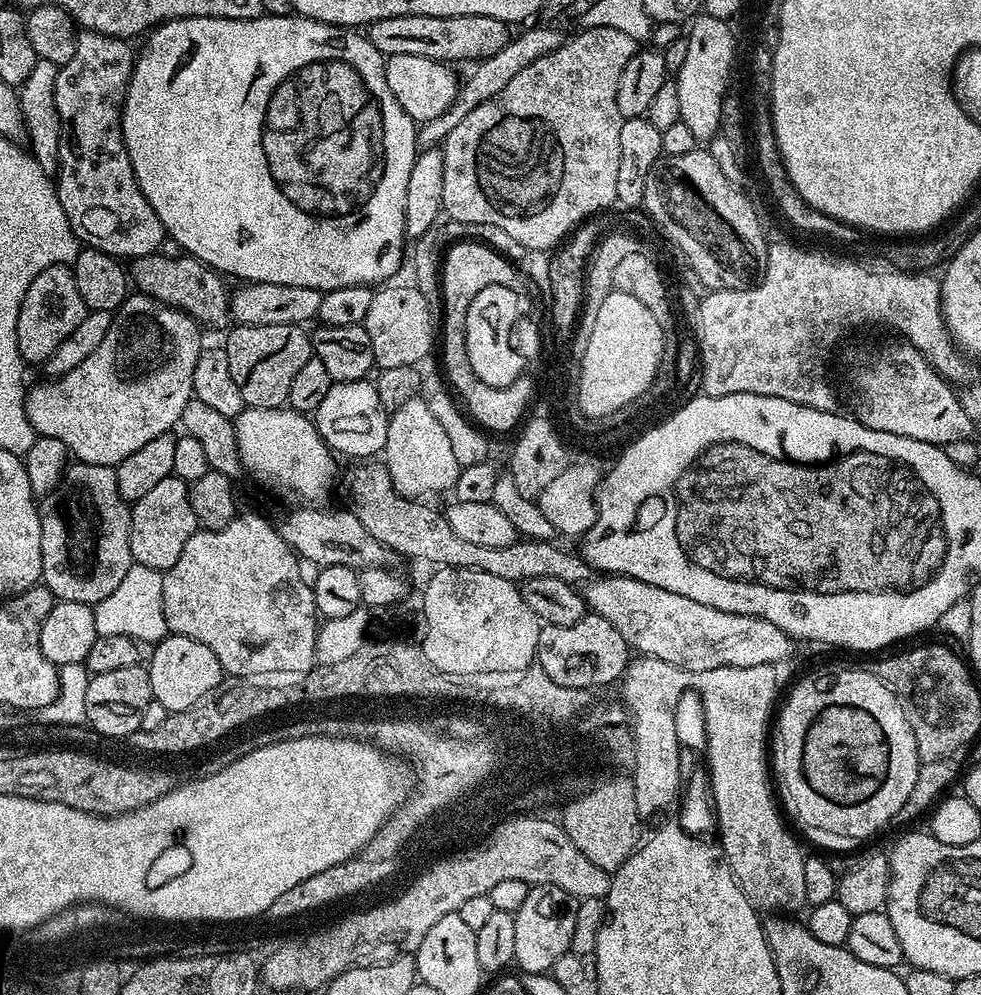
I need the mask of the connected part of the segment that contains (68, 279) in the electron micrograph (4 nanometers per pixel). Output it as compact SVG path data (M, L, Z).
M55 264L46 270L42 270L42 274L38 274L38 278L34 278L34 282L30 282L30 290L26 290L26 298L22 298L22 310L18 310L18 350L22 354L22 358L29 365L43 365L44 361L51 358L58 350L58 346L62 346L62 342L66 342L67 336L78 326L78 322L82 322L82 318L89 313L88 307L82 302L82 294L78 294L78 282L74 282L74 274L71 267L67 264Z

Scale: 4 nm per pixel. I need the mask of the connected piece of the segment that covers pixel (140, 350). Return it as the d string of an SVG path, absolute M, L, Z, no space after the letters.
M143 294L129 295L123 306L116 309L106 338L102 338L98 350L94 350L94 354L90 354L90 358L86 358L78 366L74 366L74 370L70 370L66 375L49 379L47 381L49 384L36 384L33 388L31 385L27 389L24 405L26 406L26 418L30 422L30 426L34 426L37 437L56 438L59 442L64 443L69 453L81 464L93 464L94 466L110 468L122 463L126 458L130 458L130 454L134 454L134 450L146 446L146 442L150 442L153 438L158 438L167 432L172 432L179 425L182 410L186 410L186 406L194 398L192 394L194 366L198 366L198 358L202 351L200 335L202 335L200 325L192 317L181 312L179 308L172 308L168 304L158 302L154 298Z

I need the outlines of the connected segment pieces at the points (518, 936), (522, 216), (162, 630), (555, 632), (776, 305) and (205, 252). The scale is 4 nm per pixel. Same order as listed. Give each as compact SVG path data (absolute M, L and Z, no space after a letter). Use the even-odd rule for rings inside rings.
M538 884L529 887L526 902L514 913L514 961L521 973L551 973L554 962L570 951L574 938L574 921L578 919L578 901L575 896L558 890L558 886Z
M585 28L577 31L577 36L569 35L558 50L530 62L524 70L515 74L514 78L498 94L489 101L482 102L477 109L459 122L450 131L442 143L444 165L442 166L442 202L447 219L462 223L489 223L506 230L521 249L529 248L547 253L555 249L589 217L597 213L607 213L616 204L618 194L618 153L622 147L622 126L626 117L618 110L618 78L622 78L622 70L626 70L626 62L634 58L638 51L638 41L630 38L630 34L622 34L622 30L609 28Z
M133 563L132 569L122 578L122 586L101 604L95 605L96 634L99 636L126 635L132 641L155 642L169 635L162 602L164 573L150 570L150 566Z
M585 614L581 620L574 622L574 626L544 624L538 634L535 663L546 672L547 677L559 684L567 684L568 687L596 690L603 684L613 683L612 685L615 685L628 668L629 659L630 649L628 643L622 638L622 634L618 634L618 630L614 630L614 626L610 626L610 622L606 622L606 618L595 614Z
M769 243L766 270L759 284L750 288L743 288L742 290L712 290L701 299L696 322L696 343L699 345L698 375L700 374L701 378L704 379L703 395L758 394L759 396L769 396L770 398L786 398L786 402L798 402L802 406L810 406L814 410L831 412L837 407L836 396L832 393L832 388L828 385L827 378L824 377L824 363L831 358L832 351L836 348L836 343L851 328L864 328L867 324L885 324L886 327L893 328L896 334L899 334L908 343L913 344L925 356L929 364L945 378L952 378L955 372L963 370L964 364L960 361L961 353L958 351L952 335L944 324L944 315L940 309L940 280L937 277L932 277L932 274L927 271L899 272L885 270L886 272L875 272L872 268L863 268L862 265L851 264L848 260L831 260L830 257L823 256L820 252L807 252L806 249L799 248L796 244L786 243Z
M267 14L254 18L253 20L231 20L230 18L186 18L185 20L166 20L163 24L156 25L147 33L148 41L144 49L139 49L132 65L132 77L128 83L128 93L124 99L124 113L120 115L120 125L124 135L124 145L130 158L130 166L134 170L134 178L150 206L158 214L165 233L177 244L177 249L183 250L187 255L196 257L197 260L215 268L217 272L225 277L237 276L240 282L280 283L282 286L306 286L325 293L339 288L353 288L359 284L365 286L380 286L388 280L400 268L400 259L405 259L404 243L404 219L406 218L406 186L410 183L410 170L414 170L414 162L418 151L417 145L417 121L402 110L398 98L386 86L386 74L384 73L385 57L368 40L367 35L358 33L352 28L342 28L338 24L327 24L311 20L308 16L293 14L290 16L269 16Z

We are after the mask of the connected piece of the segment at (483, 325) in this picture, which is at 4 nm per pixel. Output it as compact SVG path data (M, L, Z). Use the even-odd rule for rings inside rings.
M491 284L478 294L478 298L474 298L474 302L470 302L470 310L466 310L466 350L470 366L474 366L474 374L478 374L486 386L505 388L525 371L526 361L510 346L511 331L522 316L520 304L522 298L518 293L505 286Z

